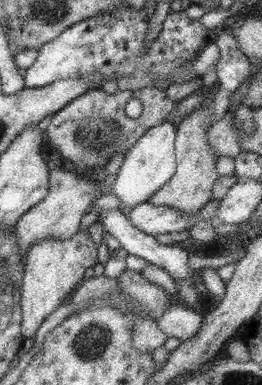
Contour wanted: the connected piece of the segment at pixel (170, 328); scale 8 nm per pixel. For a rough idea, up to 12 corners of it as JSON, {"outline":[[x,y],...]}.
{"outline":[[170,304],[156,325],[180,342],[196,334],[204,316]]}

